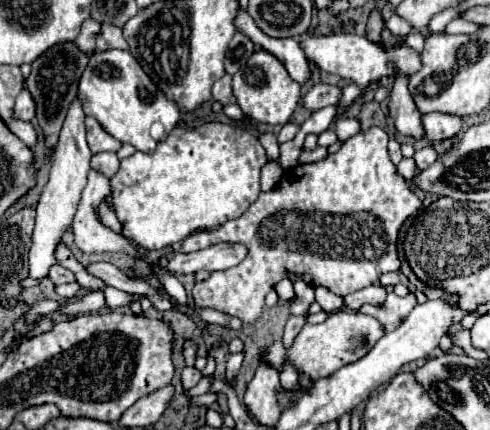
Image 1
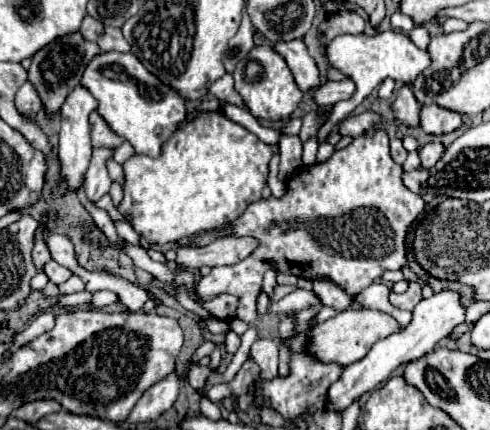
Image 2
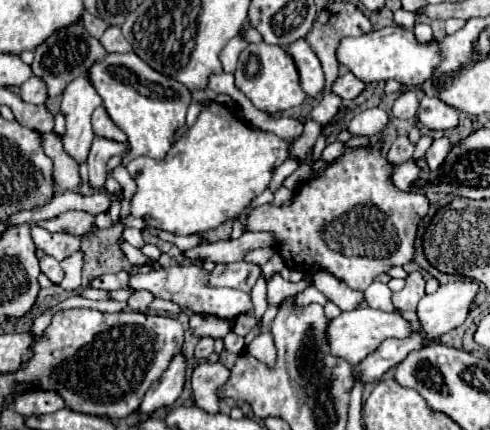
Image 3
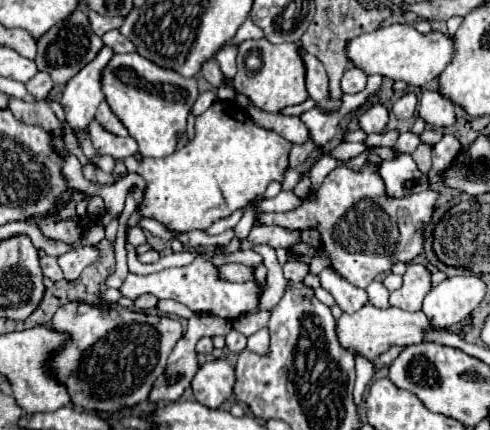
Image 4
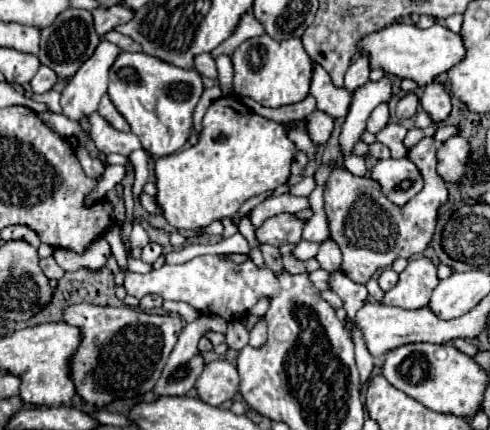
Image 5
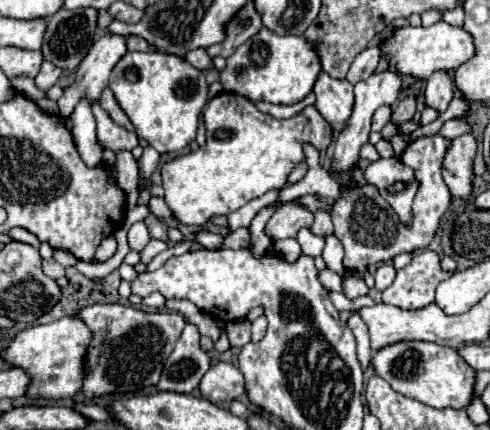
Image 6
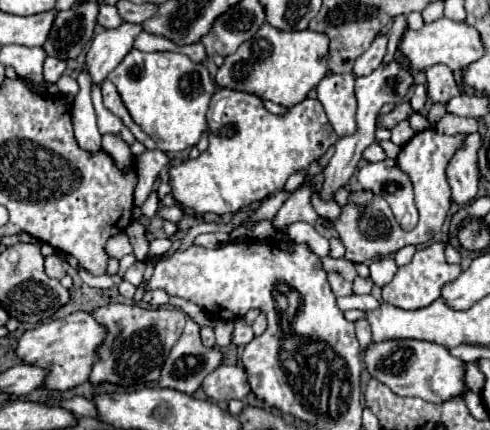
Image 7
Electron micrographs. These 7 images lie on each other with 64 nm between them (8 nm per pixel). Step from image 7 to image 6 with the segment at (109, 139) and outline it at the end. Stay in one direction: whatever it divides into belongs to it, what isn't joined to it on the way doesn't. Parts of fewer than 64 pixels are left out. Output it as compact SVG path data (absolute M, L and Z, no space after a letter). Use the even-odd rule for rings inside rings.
M114 152L114 154L116 154L114 168L118 170L118 184L122 186L122 190L128 196L128 208L134 208L136 200L138 200L138 190L136 190L138 164L136 164L132 152Z

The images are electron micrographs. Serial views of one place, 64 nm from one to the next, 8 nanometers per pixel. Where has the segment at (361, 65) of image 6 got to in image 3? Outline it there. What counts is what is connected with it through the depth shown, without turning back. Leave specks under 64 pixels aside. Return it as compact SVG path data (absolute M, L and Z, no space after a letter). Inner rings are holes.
M346 72L344 76L340 76L336 80L336 84L332 86L332 90L340 98L356 98L364 90L364 82L362 80L356 80L356 76L352 76L352 72Z

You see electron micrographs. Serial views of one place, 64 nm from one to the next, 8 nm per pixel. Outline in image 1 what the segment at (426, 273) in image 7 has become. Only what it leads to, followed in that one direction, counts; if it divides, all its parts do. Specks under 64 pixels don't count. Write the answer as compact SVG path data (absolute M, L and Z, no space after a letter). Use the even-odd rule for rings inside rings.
M410 292L404 298L388 296L386 298L386 306L368 306L366 304L366 306L360 308L360 312L376 316L384 324L384 330L390 332L390 330L400 326L402 318L406 318L414 306L416 306L416 294Z

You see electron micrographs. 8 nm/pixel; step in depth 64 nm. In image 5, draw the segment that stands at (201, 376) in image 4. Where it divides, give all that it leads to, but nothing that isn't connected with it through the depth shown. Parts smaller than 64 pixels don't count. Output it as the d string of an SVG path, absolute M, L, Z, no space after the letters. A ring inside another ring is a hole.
M216 360L206 364L202 376L196 382L200 400L212 406L220 406L226 400L234 400L234 396L238 394L238 386L240 386L238 370L228 360Z

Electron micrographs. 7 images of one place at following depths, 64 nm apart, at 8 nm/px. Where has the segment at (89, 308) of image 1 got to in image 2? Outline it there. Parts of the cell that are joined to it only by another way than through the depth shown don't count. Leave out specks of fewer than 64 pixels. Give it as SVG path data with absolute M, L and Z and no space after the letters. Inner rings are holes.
M102 290L102 292L94 292L94 298L90 302L90 306L94 308L104 308L104 306L112 306L112 304L118 304L120 302L120 296L116 292L108 292L108 290Z

